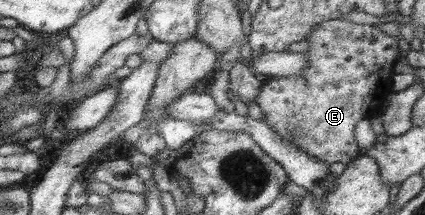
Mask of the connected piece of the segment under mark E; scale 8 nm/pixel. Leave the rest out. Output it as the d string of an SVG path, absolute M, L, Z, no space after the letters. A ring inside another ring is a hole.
M334 19L327 21L325 24L318 25L312 34L306 37L308 48L305 50L307 63L302 67L302 70L295 75L271 77L268 82L264 81L261 84L260 92L255 96L255 102L260 106L263 112L263 121L273 129L276 134L279 134L286 140L291 140L310 156L332 164L332 162L342 162L342 164L348 165L356 157L362 154L361 148L357 145L357 139L355 128L357 122L360 122L363 118L372 118L384 108L384 102L387 102L387 98L392 90L392 76L394 74L394 65L398 60L397 49L399 48L397 40L391 37L387 33L381 32L381 26L369 26L368 24L354 24L348 19Z

